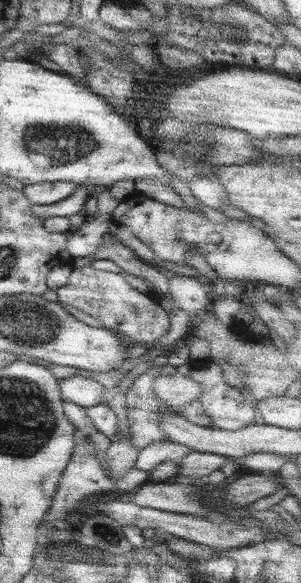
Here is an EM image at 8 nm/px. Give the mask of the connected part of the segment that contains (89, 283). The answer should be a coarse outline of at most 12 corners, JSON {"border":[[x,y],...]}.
{"border":[[73,267],[58,302],[135,345],[169,316],[120,273]]}

